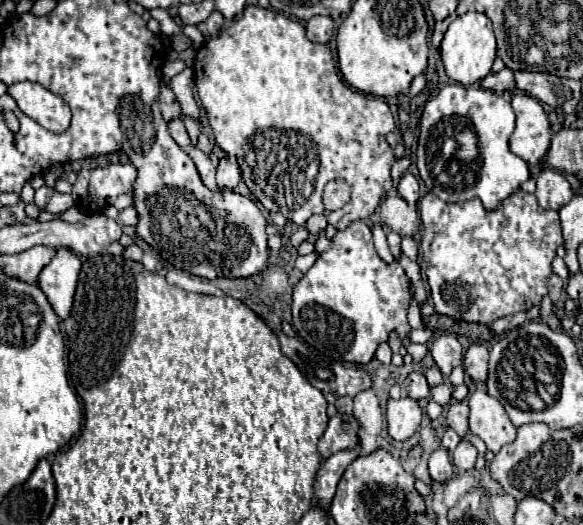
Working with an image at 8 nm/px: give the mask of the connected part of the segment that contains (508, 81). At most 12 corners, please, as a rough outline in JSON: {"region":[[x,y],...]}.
{"region":[[509,68],[481,80],[483,88],[497,94],[515,90],[515,76]]}

